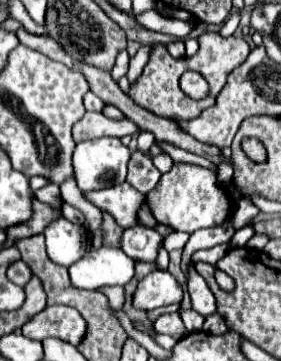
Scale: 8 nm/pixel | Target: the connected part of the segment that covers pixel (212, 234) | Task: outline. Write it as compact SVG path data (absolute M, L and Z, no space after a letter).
M228 216L218 228L202 228L202 230L196 230L190 240L186 242L182 254L182 270L188 276L188 262L190 256L200 250L200 248L214 248L218 244L224 244L224 242L230 242L230 238L234 236L236 228L232 224L232 218Z

